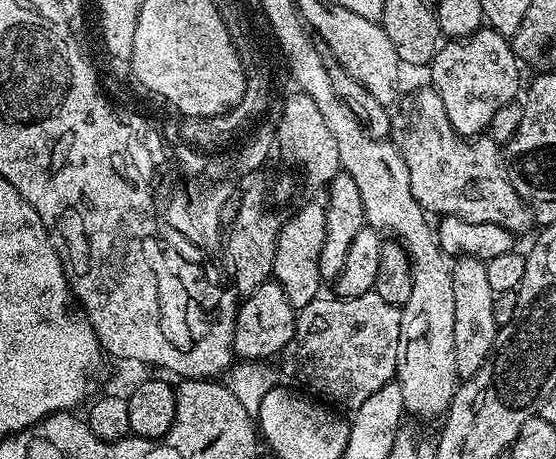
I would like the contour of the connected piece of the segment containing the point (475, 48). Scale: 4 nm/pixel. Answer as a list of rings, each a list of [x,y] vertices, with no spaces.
[[[491,28],[477,30],[463,44],[444,44],[437,49],[430,63],[431,85],[438,92],[457,134],[480,136],[491,124],[496,109],[506,105],[516,93],[521,93],[519,65],[511,41]]]

